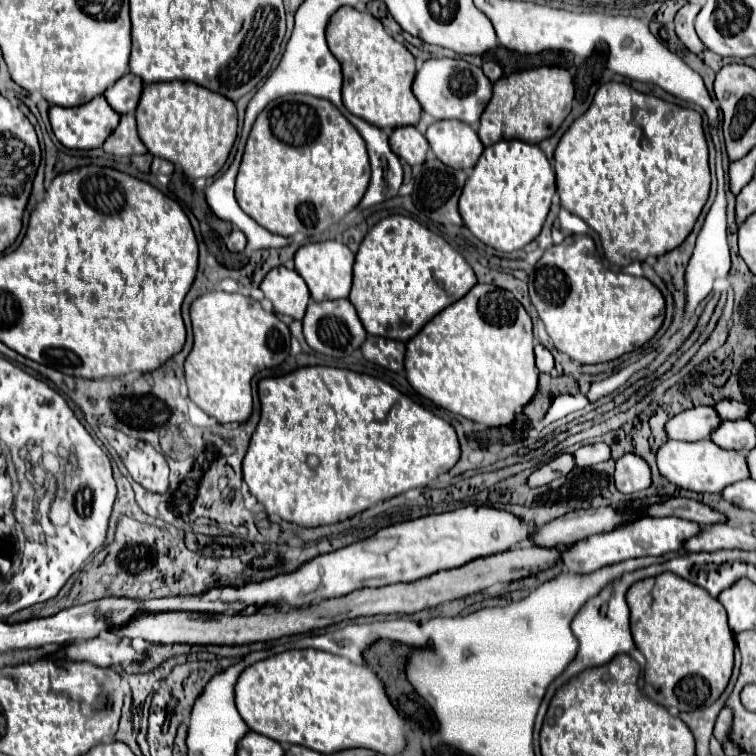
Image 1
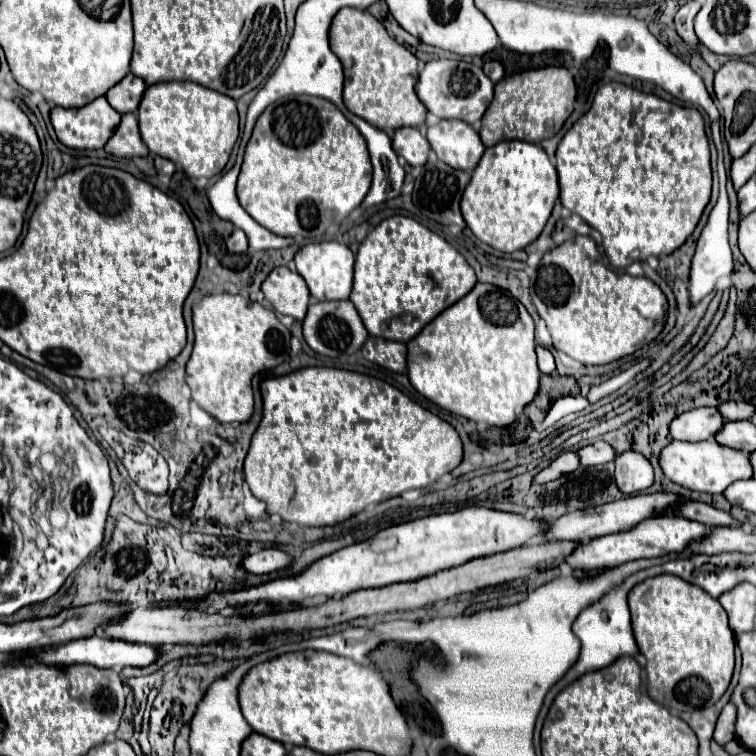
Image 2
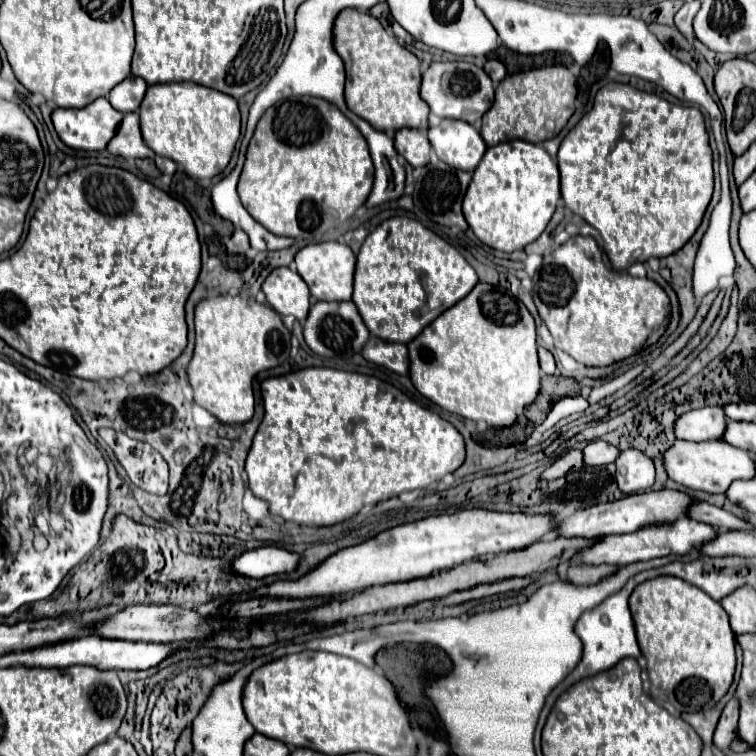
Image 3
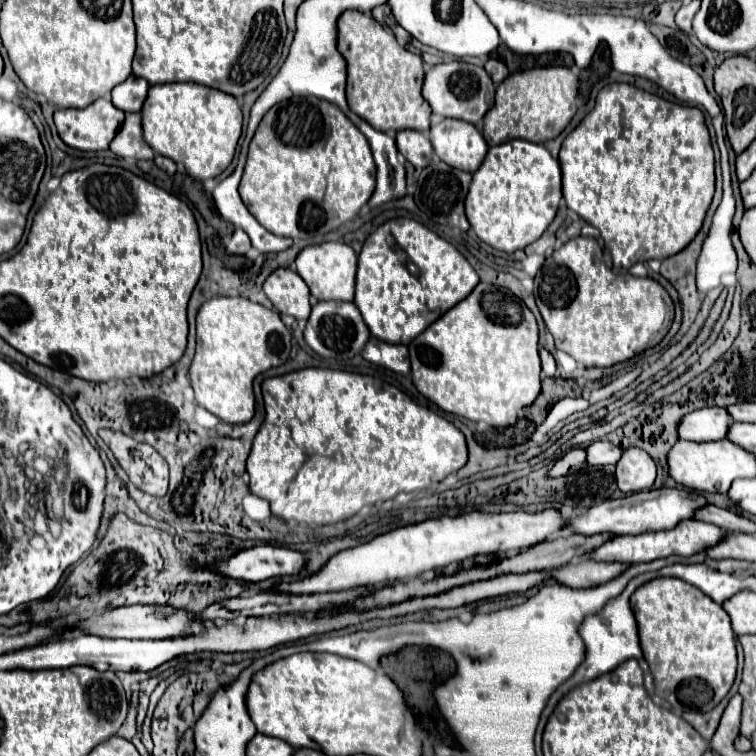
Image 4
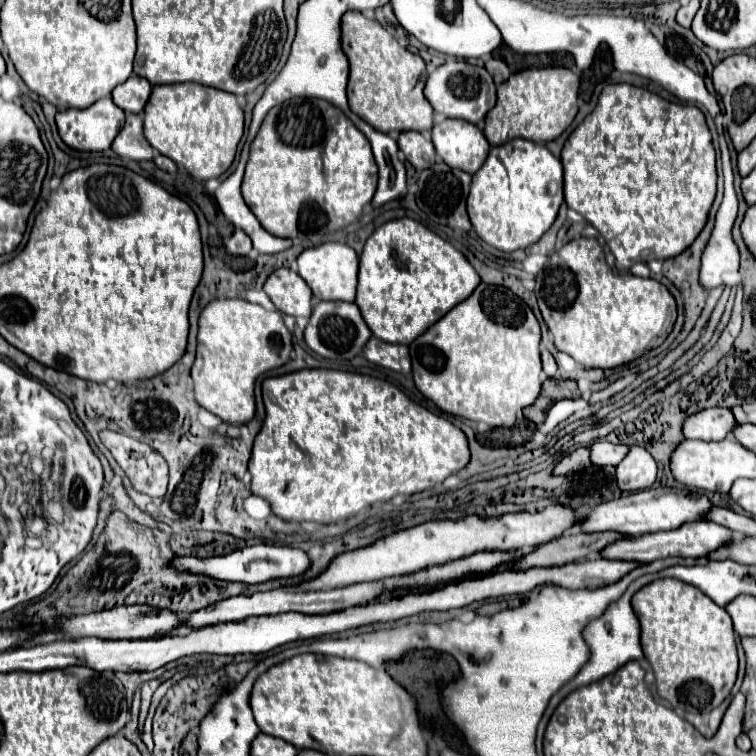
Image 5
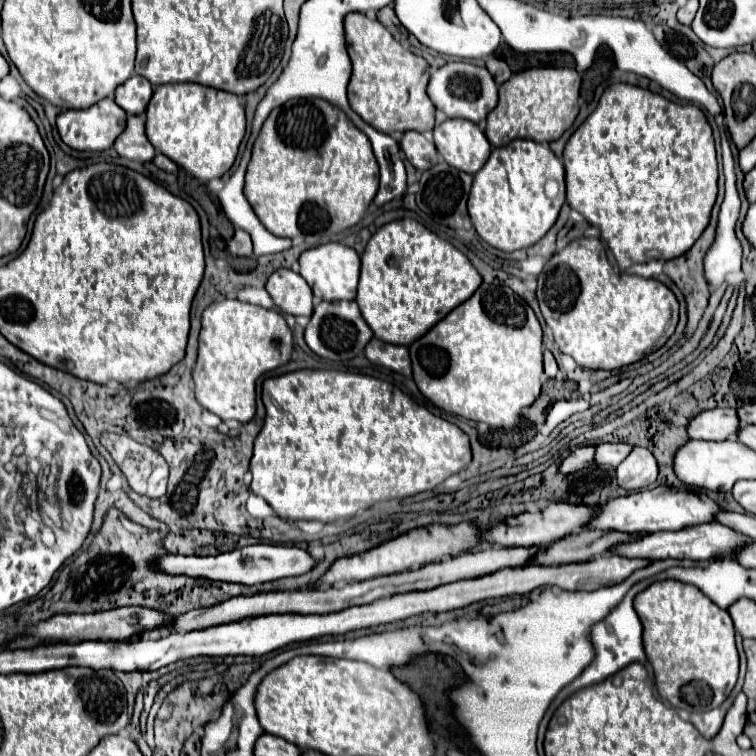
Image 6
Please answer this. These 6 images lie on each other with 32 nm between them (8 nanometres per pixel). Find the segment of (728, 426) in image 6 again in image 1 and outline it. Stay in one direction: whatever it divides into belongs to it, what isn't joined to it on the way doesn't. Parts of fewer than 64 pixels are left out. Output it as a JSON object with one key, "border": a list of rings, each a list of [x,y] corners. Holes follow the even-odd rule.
{"border":[[[696,406],[672,416],[664,430],[666,436],[672,440],[686,440],[696,442],[710,436],[710,432],[720,424],[720,416],[712,406]]]}

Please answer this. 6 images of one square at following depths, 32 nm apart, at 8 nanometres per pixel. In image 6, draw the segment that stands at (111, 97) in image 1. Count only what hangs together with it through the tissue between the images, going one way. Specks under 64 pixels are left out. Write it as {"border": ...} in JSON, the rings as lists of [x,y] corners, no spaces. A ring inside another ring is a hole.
{"border":[[[134,74],[116,88],[114,100],[128,114],[142,114],[148,106],[148,100],[152,98],[152,92],[154,92],[152,84],[146,78]]]}

